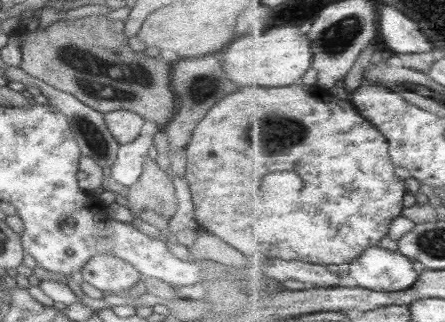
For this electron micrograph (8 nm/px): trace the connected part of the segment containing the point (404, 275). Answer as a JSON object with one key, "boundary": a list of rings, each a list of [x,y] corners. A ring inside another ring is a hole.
{"boundary":[[[380,245],[369,247],[360,257],[354,259],[349,264],[348,275],[355,279],[358,286],[380,292],[410,290],[419,278],[418,271],[414,269],[414,263],[407,255]]]}

